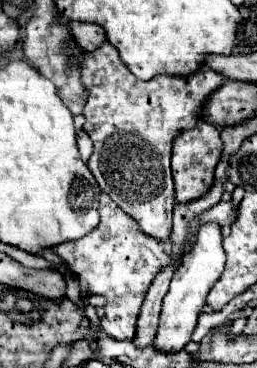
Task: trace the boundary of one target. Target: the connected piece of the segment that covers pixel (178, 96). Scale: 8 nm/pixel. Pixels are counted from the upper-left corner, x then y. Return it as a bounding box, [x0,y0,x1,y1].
[79,41,225,241]

